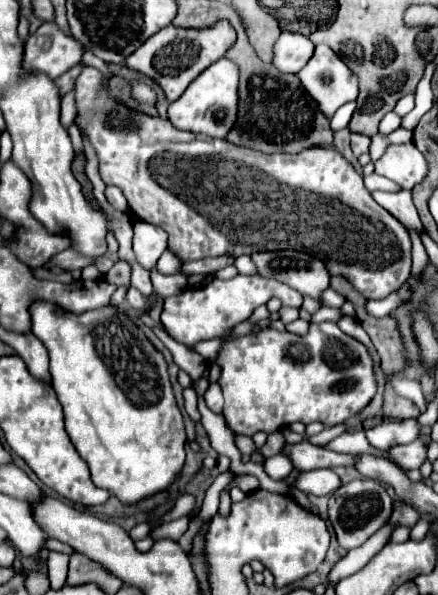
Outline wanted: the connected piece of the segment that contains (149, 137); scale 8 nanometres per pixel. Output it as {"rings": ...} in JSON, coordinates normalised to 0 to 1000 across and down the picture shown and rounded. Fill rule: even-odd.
{"rings":[[[189,111],[185,124],[176,128],[176,134],[167,141],[171,171],[176,171],[171,208],[180,212],[180,218],[203,232],[208,245],[217,249],[217,259],[221,259],[221,269],[226,269],[226,296],[235,299],[235,306],[276,316],[276,323],[290,333],[295,353],[317,370],[368,380],[386,393],[386,417],[418,440],[459,437],[459,434],[473,434],[473,430],[509,430],[509,427],[550,430],[550,427],[578,427],[578,424],[591,424],[591,420],[687,420],[687,424],[715,427],[719,434],[733,434],[747,444],[756,464],[792,467],[811,481],[811,487],[820,494],[829,494],[838,504],[874,504],[929,474],[934,457],[938,457],[938,400],[934,400],[934,390],[925,387],[925,380],[916,380],[916,373],[906,373],[906,366],[897,366],[897,360],[888,360],[879,350],[870,350],[852,336],[842,319],[829,313],[829,299],[811,289],[811,282],[760,245],[715,245],[715,249],[687,252],[678,259],[596,259],[596,255],[582,255],[582,252],[537,245],[514,232],[491,232],[486,235],[486,232],[473,232],[473,229],[459,229],[459,225],[445,225],[445,222],[413,222],[381,198],[340,195],[331,188],[290,182],[267,161],[253,158],[244,134],[249,134],[249,128],[235,124],[231,118],[221,118],[212,111]]]}

